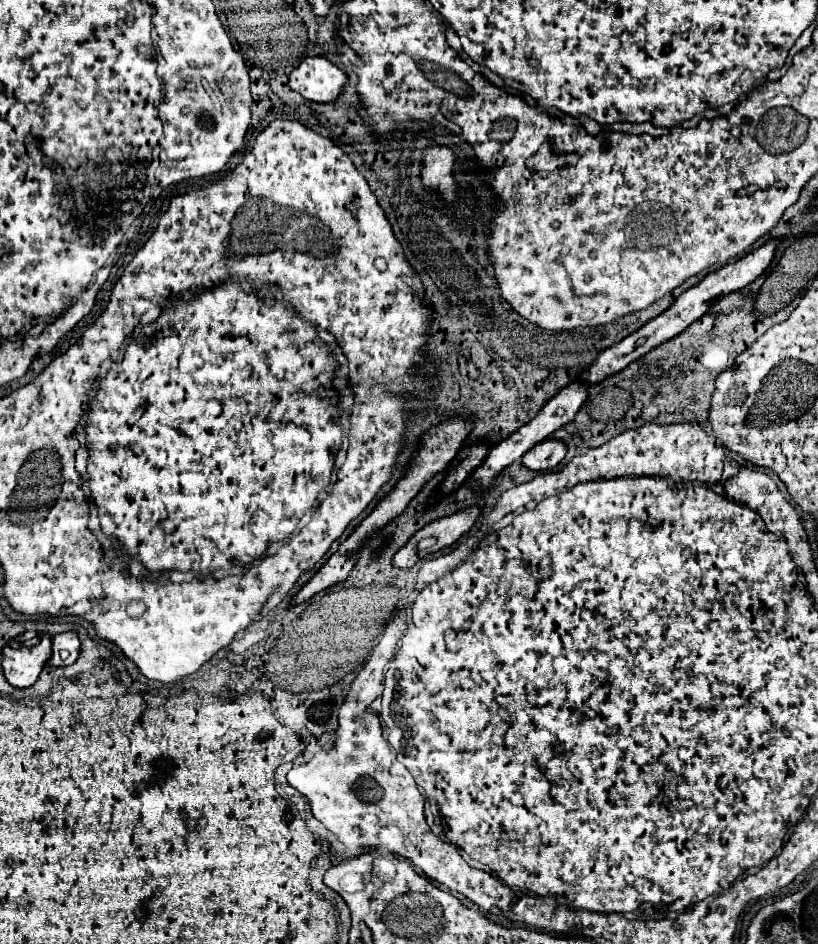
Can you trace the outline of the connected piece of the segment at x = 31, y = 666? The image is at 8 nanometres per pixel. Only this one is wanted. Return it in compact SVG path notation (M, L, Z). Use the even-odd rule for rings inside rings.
M43 633L39 645L33 647L31 651L25 651L25 649L17 651L17 649L11 649L9 645L5 645L3 647L5 679L17 689L31 687L37 681L45 663L49 661L51 647L53 647L53 637L49 633Z

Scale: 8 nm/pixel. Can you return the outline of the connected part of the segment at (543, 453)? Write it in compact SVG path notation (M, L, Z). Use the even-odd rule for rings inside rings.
M547 437L545 441L541 441L533 449L529 449L521 461L529 469L545 471L545 469L553 469L555 465L559 465L561 459L565 457L565 453L567 453L565 441L559 441L555 437Z

